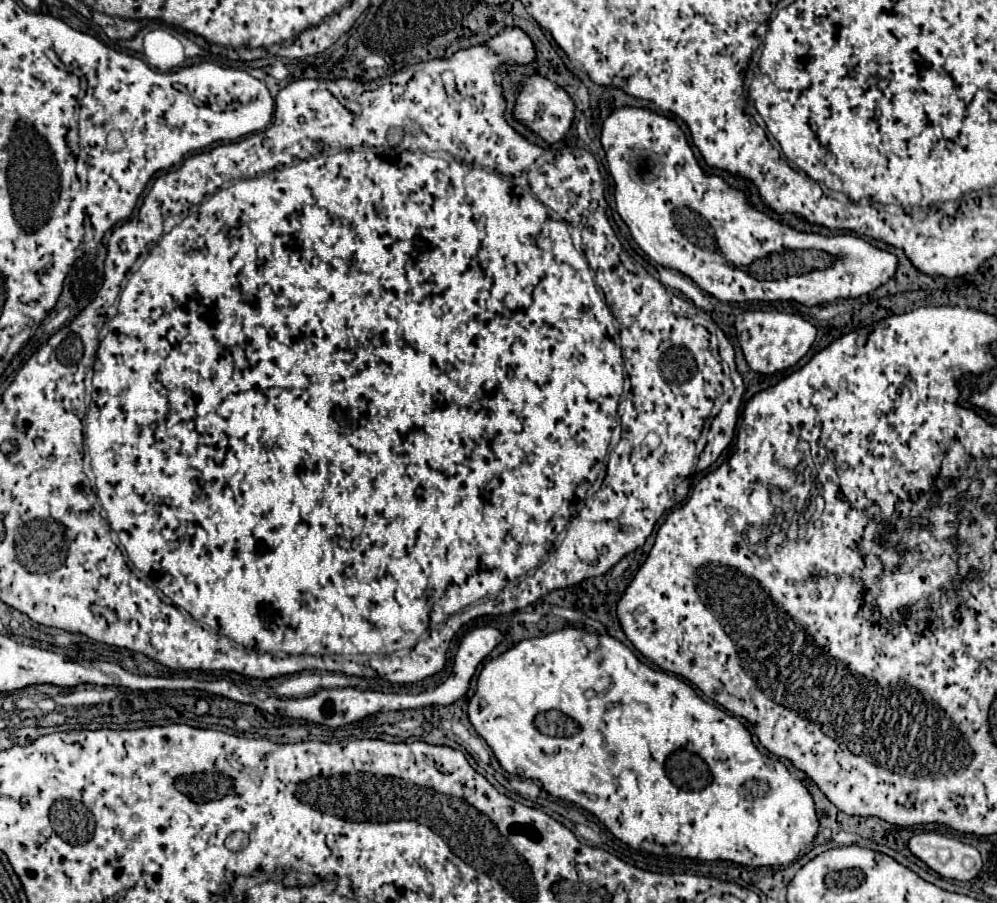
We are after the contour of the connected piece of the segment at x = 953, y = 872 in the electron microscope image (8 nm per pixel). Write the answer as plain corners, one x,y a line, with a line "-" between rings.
923,831
909,840
909,850
931,870
949,880
969,882
981,870
979,852
953,836

